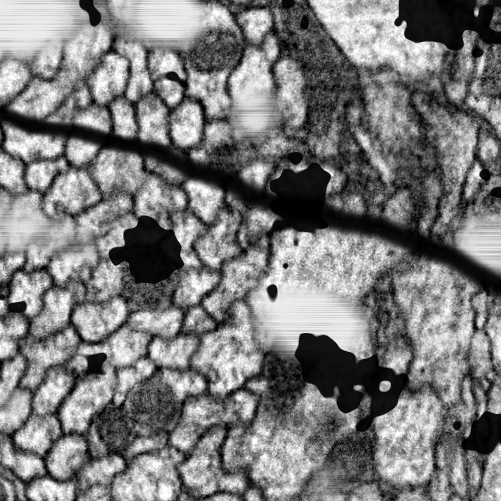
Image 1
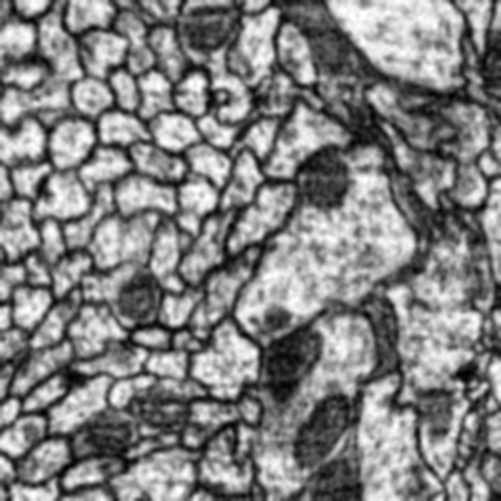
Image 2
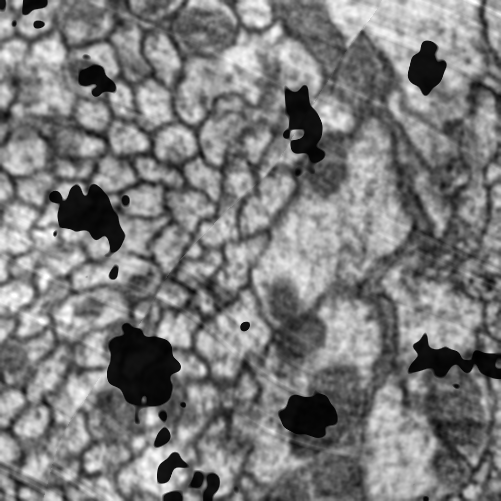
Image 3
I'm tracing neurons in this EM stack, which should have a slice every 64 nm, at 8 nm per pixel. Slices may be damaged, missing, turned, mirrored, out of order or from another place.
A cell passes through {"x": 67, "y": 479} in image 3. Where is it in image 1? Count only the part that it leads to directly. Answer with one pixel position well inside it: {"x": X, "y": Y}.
{"x": 46, "y": 493}

